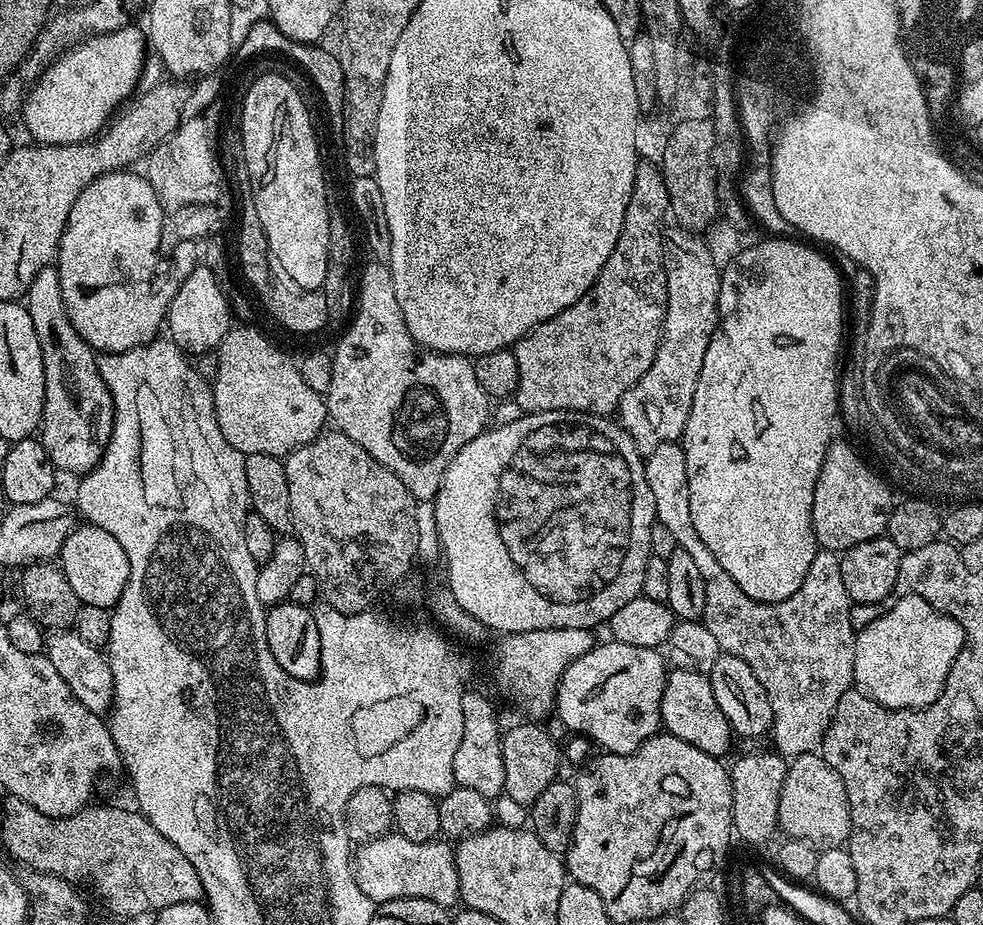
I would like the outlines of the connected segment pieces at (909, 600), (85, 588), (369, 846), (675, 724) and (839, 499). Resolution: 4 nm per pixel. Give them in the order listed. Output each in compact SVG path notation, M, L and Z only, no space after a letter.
M918 595L901 596L886 613L861 629L856 635L853 681L878 703L896 711L917 711L927 708L940 696L945 678L964 645L964 631L960 624L935 608Z
M91 522L81 525L81 528L80 525L73 527L72 533L66 538L58 564L81 604L111 610L122 598L130 578L130 562L126 558L126 550L122 550L122 545L118 543L118 538L114 538L114 534Z
M399 834L379 836L359 845L354 856L354 871L360 888L373 902L397 900L403 896L417 896L452 906L460 900L460 879L456 857L451 847L433 842L410 842Z
M672 668L667 673L660 718L667 735L682 738L682 742L690 742L690 746L698 746L698 750L717 758L723 757L723 752L734 741L734 733L726 722L726 714L722 714L714 698L712 681L700 670Z
M836 438L828 445L812 503L812 529L821 549L840 554L845 548L858 546L858 542L887 533L894 499L884 485L885 477L879 474L846 441Z

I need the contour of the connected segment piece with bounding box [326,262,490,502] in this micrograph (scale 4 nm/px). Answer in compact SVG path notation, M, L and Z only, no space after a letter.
M384 262L371 263L365 266L364 273L360 276L360 305L356 308L356 317L353 318L348 333L341 338L336 352L331 353L332 377L330 378L330 390L326 393L328 415L331 423L336 423L333 425L339 431L354 438L354 442L358 442L358 446L362 446L362 450L366 450L366 454L370 454L375 460L382 462L382 466L386 466L394 474L398 474L398 478L402 478L402 486L406 486L406 490L410 490L410 494L417 502L431 501L440 488L446 470L452 465L452 459L460 453L462 446L466 446L485 431L486 425L489 423L487 420L490 420L490 397L482 390L482 386L478 386L478 378L474 378L474 366L469 357L454 356L447 352L433 352L427 348L418 347L416 339L410 334L410 330L402 318L402 310L398 306L398 294L394 294L394 278L391 267Z

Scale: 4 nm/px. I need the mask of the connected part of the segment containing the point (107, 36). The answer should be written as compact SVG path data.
M132 27L88 36L61 52L44 68L22 104L24 124L33 141L42 144L87 141L105 127L113 115L112 108L119 109L119 104L137 91L136 83L141 83L146 63L146 36L141 29L139 32Z

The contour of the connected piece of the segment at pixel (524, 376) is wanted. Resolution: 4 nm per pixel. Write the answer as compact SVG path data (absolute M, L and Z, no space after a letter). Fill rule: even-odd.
M644 158L637 159L634 186L630 194L630 202L626 202L626 214L622 218L622 230L618 234L618 242L614 246L610 258L606 258L606 262L602 266L598 278L586 290L586 294L582 294L582 298L578 298L578 302L566 306L566 310L562 310L554 318L542 322L537 328L531 328L528 333L526 333L523 338L516 341L514 345L516 361L518 362L518 386L516 387L514 399L518 402L521 413L587 412L590 416L603 416L608 418L619 409L622 398L626 394L626 390L630 390L630 386L634 386L638 382L638 378L642 378L642 374L646 374L646 370L650 370L650 366L656 357L656 351L660 349L660 336L664 332L664 319L666 318L666 306L668 305L666 223L664 224L664 216L666 218L668 215L668 192L661 169L657 167L655 163L652 165L650 161L644 160Z

